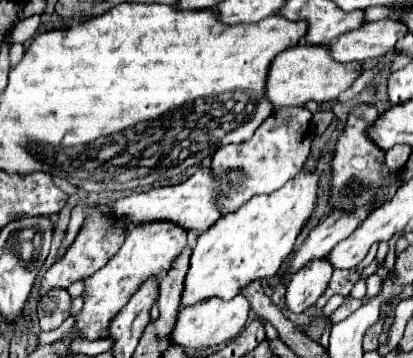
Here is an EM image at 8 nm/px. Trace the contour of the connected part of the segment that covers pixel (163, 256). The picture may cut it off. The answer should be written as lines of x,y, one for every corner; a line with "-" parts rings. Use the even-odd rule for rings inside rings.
171,222
131,226
121,250
107,262
105,268
101,268
97,274
85,280
85,290
83,290
85,304
81,314
75,318
75,326
71,330
75,330
77,336
87,340
107,338
109,322
119,314
125,302
129,302
129,298
137,292
137,286
141,286
141,282
145,282
145,278
149,276
165,274
171,268
171,262
179,256
179,252
185,246
187,246
187,230

